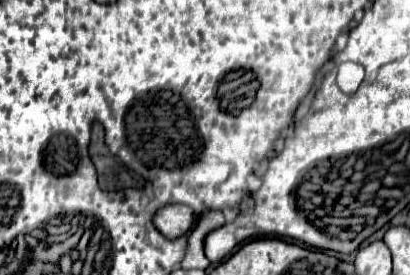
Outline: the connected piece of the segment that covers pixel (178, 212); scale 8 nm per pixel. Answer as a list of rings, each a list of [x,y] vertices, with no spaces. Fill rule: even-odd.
[[[166,205],[154,217],[154,225],[166,237],[183,235],[192,226],[192,211],[182,205]]]

